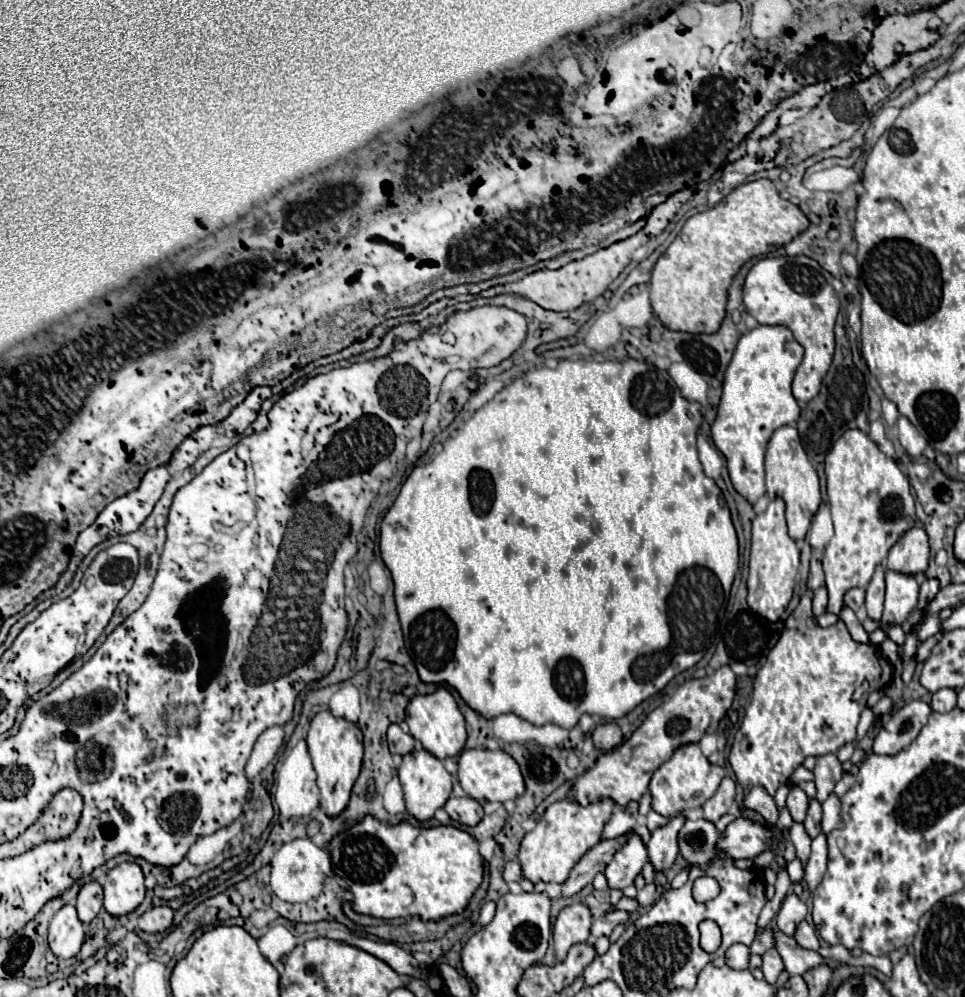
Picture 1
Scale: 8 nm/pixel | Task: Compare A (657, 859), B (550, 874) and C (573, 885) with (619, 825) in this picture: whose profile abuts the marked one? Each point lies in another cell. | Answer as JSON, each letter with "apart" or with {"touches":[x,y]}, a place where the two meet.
{"A":"apart","B":{"touches":[606,821]},"C":{"touches":[613,838]}}

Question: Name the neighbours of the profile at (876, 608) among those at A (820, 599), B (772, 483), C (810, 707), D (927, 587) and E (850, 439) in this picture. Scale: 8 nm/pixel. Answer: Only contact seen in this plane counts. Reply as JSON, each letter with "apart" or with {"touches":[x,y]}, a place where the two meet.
{"A":"apart","B":"apart","C":"apart","D":"apart","E":{"touches":[873,574]}}

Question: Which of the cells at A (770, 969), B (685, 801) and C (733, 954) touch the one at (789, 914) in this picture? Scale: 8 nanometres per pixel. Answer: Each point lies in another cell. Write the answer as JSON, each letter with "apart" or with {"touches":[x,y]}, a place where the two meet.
{"A":"apart","B":"apart","C":"apart"}

